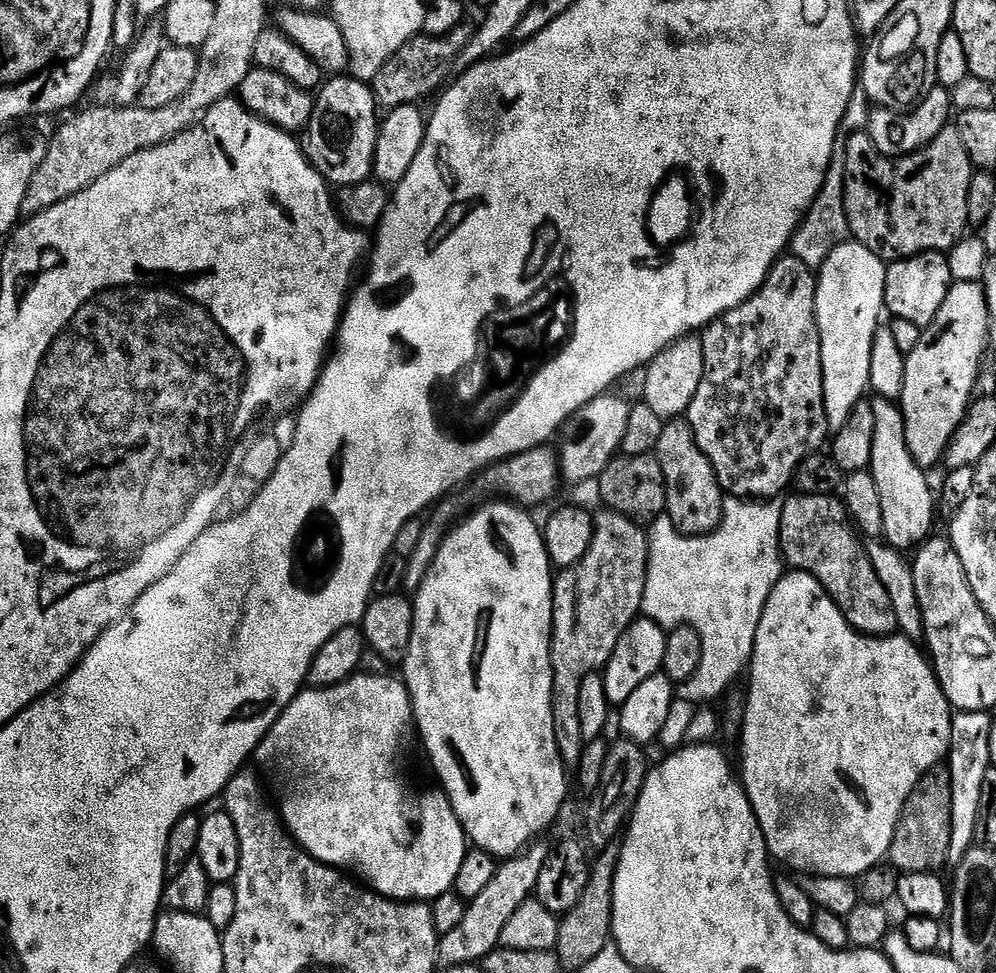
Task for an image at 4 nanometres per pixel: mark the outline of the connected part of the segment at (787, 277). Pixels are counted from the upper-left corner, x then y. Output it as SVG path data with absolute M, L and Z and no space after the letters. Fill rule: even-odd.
M785 254L768 272L764 284L742 306L722 314L703 329L702 386L690 402L686 419L706 454L720 487L732 498L761 502L787 493L804 459L819 453L830 436L822 382L822 346L816 321L817 273L797 256Z

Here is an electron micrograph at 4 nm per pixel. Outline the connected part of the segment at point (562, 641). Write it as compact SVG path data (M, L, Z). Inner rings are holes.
M600 510L595 513L596 533L590 542L590 550L586 550L586 554L572 568L563 569L555 577L552 585L552 649L550 650L550 658L552 659L552 673L554 674L554 686L552 687L552 713L554 714L554 734L558 742L558 750L560 757L564 759L565 765L576 766L579 764L583 756L585 742L582 738L581 723L578 714L578 696L582 688L583 679L588 675L603 673L604 667L610 662L610 654L614 654L614 646L618 646L618 638L622 638L622 634L627 630L635 620L641 615L640 607L642 606L642 598L646 590L646 574L648 573L648 533L635 520L626 518L622 514L611 510Z

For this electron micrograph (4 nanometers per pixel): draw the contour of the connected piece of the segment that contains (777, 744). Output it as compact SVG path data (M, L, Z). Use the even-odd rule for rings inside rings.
M788 570L781 575L770 598L766 598L766 610L762 610L762 622L758 622L752 659L746 672L748 701L744 704L744 741L740 744L740 768L738 764L744 793L758 818L758 826L773 861L781 860L789 864L793 868L791 871L796 874L859 878L887 857L906 798L910 798L914 786L924 777L926 770L936 767L947 757L948 747L952 745L954 709L936 680L929 657L916 648L919 648L917 641L909 640L907 636L897 634L877 638L855 632L846 622L840 607L828 597L828 591L810 573Z

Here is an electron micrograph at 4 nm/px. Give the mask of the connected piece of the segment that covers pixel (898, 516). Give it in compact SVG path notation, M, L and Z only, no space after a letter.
M875 399L872 403L874 410L874 443L871 455L871 466L868 471L877 483L878 494L881 495L883 518L883 539L885 543L903 552L910 552L931 535L932 522L936 519L936 498L926 478L927 473L914 462L909 447L906 444L906 430L904 415L901 414L899 405L889 400Z

